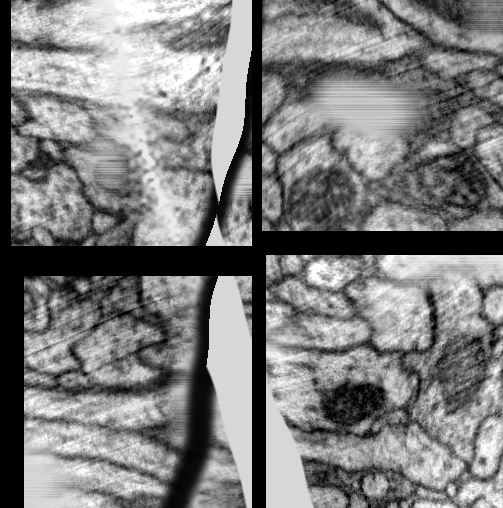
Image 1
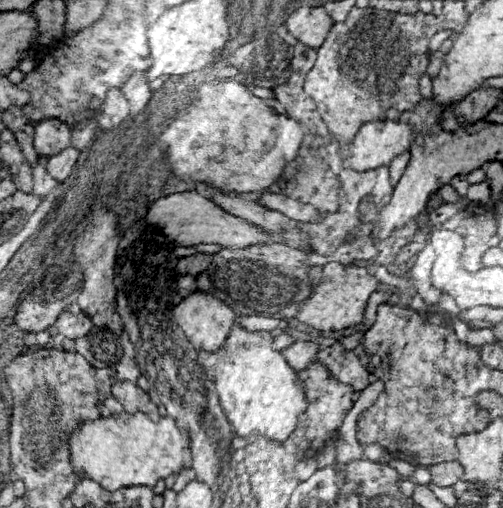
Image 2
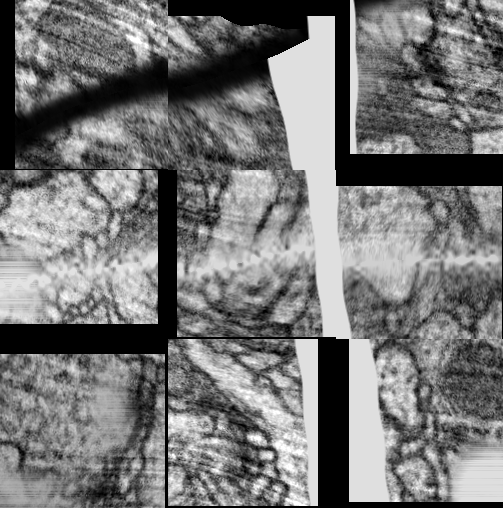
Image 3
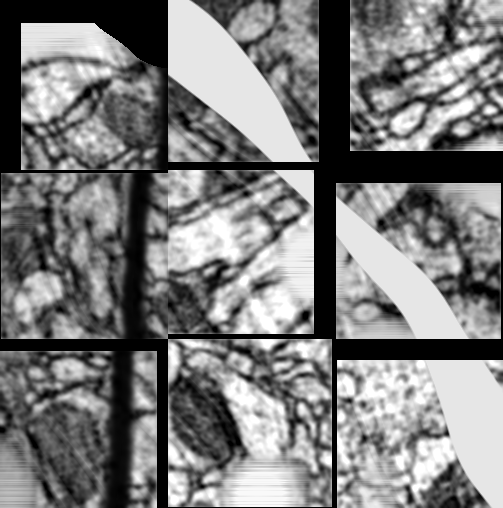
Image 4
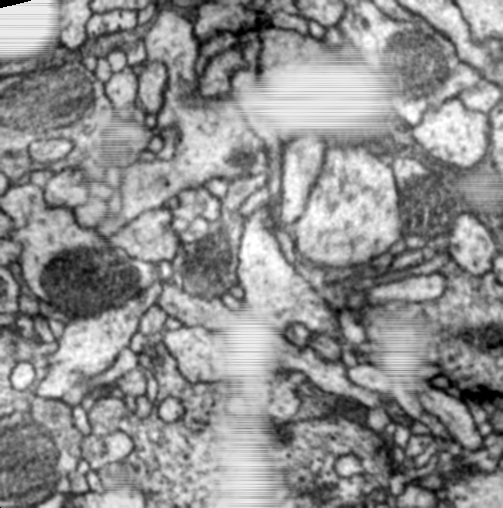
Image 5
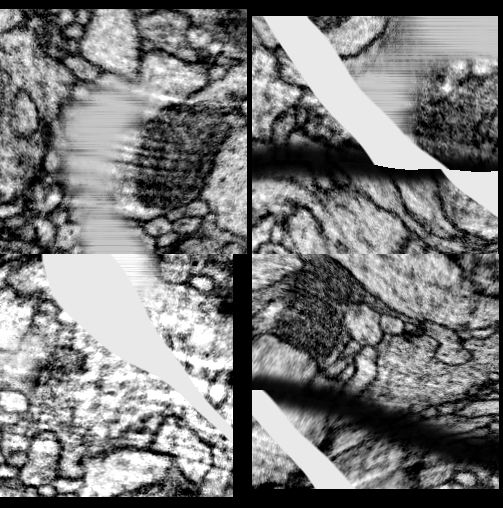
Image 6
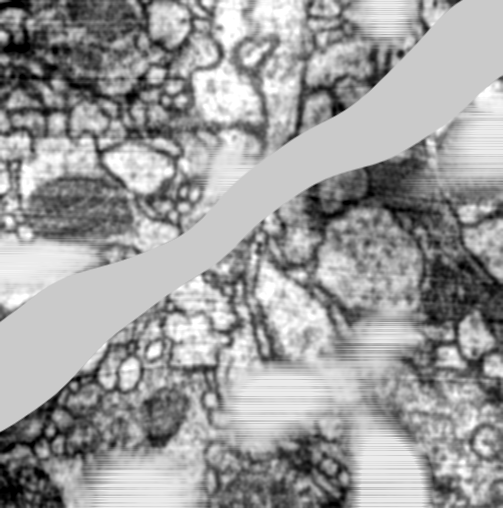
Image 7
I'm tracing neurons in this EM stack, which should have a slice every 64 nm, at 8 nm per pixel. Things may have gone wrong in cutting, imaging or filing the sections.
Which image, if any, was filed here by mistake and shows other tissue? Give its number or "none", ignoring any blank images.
1

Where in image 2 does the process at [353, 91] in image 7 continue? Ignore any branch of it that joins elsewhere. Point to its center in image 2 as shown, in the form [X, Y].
[116, 108]

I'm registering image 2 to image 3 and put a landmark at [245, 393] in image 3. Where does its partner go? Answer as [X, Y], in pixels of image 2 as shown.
[401, 209]

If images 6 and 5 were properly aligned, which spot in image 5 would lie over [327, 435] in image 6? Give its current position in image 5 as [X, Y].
[283, 339]

